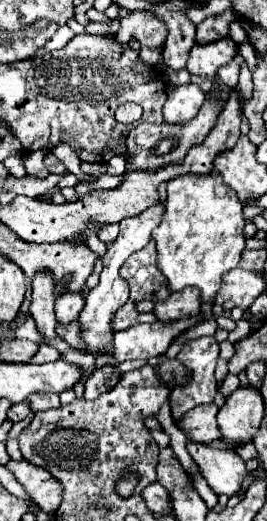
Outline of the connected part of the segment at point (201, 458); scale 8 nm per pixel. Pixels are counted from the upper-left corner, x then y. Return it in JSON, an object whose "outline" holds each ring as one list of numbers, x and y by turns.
{"outline":[[186,437,186,449,196,461,202,477,218,495,234,495,240,489,244,477,248,475,244,459,236,451,214,449,190,437]]}

